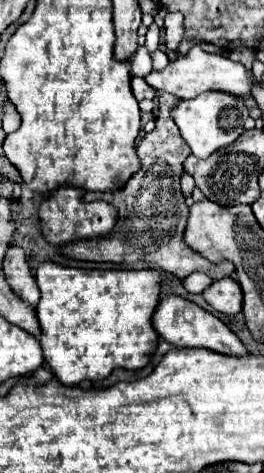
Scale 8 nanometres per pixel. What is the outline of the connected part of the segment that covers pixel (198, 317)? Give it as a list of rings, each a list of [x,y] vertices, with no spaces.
[[[178,295],[162,297],[156,313],[154,313],[154,329],[162,339],[176,347],[204,347],[216,353],[232,355],[232,357],[244,357],[248,355],[246,347],[240,343],[240,339],[212,313],[204,311],[202,307],[190,303],[188,299],[182,299]]]

